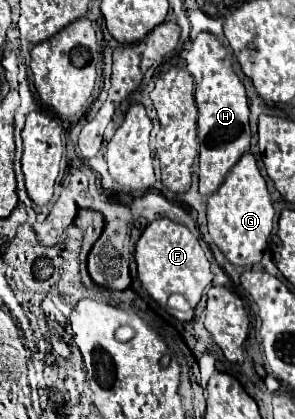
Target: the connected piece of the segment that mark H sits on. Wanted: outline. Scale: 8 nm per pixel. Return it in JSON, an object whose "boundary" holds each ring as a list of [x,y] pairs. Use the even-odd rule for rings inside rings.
{"boundary":[[[202,32],[194,40],[188,56],[188,72],[196,80],[198,104],[198,142],[200,142],[200,194],[214,194],[224,182],[230,168],[250,150],[252,130],[248,124],[250,108],[244,86],[236,76],[226,48],[214,34]]]}

